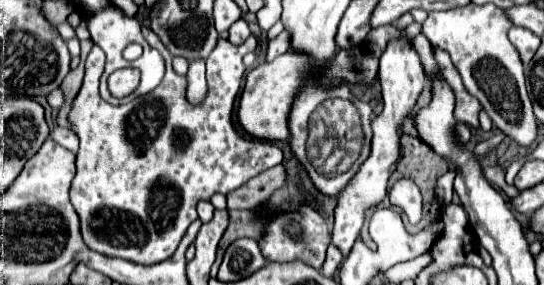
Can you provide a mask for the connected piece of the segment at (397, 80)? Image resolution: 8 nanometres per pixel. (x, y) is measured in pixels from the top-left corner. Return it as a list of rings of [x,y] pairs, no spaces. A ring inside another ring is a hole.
[[[407,38],[391,40],[385,48],[385,52],[379,58],[379,72],[377,72],[379,84],[383,88],[383,102],[385,108],[383,112],[373,120],[373,142],[371,142],[371,154],[359,168],[359,172],[353,176],[353,180],[347,184],[347,188],[339,194],[337,206],[335,206],[335,228],[333,228],[333,244],[343,252],[343,256],[349,254],[353,248],[363,220],[365,220],[365,210],[371,206],[377,206],[383,202],[387,194],[387,182],[391,174],[395,172],[395,164],[401,158],[401,126],[405,118],[413,116],[417,112],[417,100],[421,90],[425,88],[425,72],[421,66],[421,60],[417,52],[413,50],[411,42]]]

